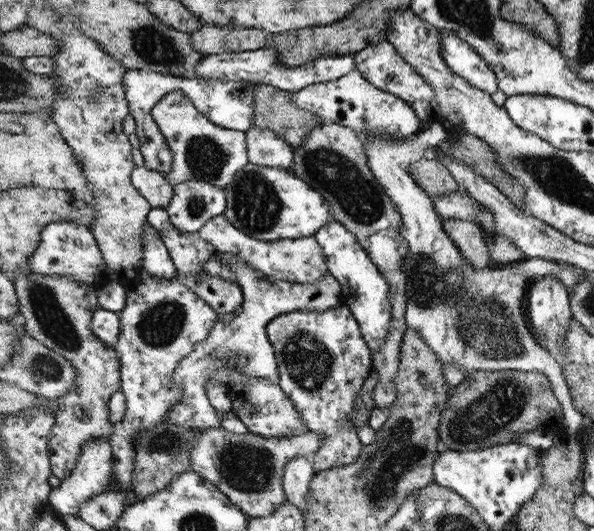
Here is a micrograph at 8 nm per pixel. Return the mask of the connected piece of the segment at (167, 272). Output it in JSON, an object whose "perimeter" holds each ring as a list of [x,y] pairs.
{"perimeter":[[[146,230],[141,236],[144,243],[144,261],[141,262],[141,269],[149,272],[157,278],[173,278],[177,276],[174,262],[171,260],[165,243],[161,240],[158,232]]]}

